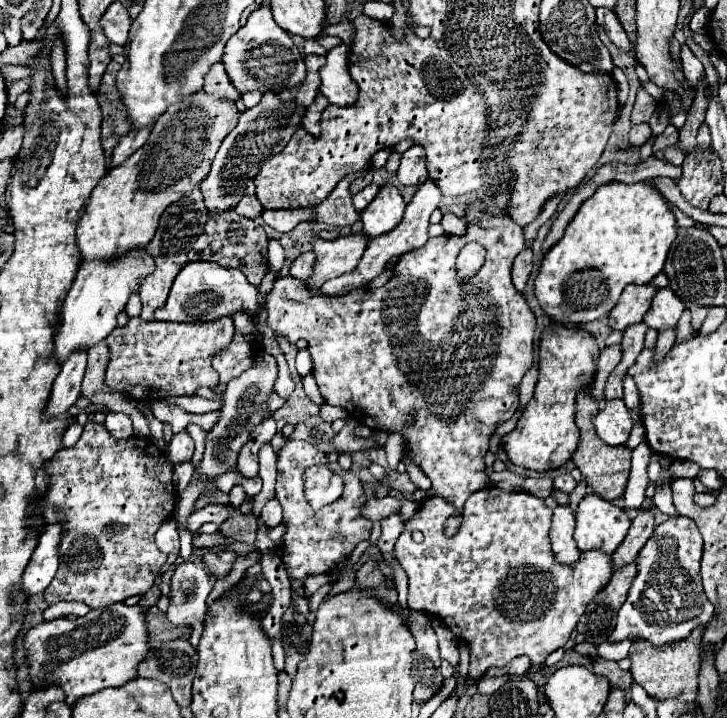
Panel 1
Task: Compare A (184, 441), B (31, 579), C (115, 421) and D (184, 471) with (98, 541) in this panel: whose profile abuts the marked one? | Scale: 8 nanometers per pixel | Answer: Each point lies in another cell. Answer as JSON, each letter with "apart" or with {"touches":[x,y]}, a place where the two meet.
{"A":{"touches":[168,459]},"B":{"touches":[58,553]},"C":{"touches":[112,436]},"D":{"touches":[173,482]}}

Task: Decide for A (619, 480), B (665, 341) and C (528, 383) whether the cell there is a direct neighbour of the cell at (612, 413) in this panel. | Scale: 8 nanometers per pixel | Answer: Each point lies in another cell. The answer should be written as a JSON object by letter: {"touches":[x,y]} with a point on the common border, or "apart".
{"A":{"touches":[602,439]},"B":"apart","C":"apart"}

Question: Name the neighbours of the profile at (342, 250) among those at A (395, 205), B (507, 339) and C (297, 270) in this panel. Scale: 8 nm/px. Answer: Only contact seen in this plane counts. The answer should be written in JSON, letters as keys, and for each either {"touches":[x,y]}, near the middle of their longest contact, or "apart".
{"A":{"touches":[365,237]},"B":{"touches":[309,290]},"C":{"touches":[312,266]}}

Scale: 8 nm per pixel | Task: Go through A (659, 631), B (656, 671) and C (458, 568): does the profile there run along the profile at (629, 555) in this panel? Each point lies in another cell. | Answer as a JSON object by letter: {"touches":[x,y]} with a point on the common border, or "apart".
{"A":{"touches":[645,543]},"B":"apart","C":{"touches":[612,561]}}

